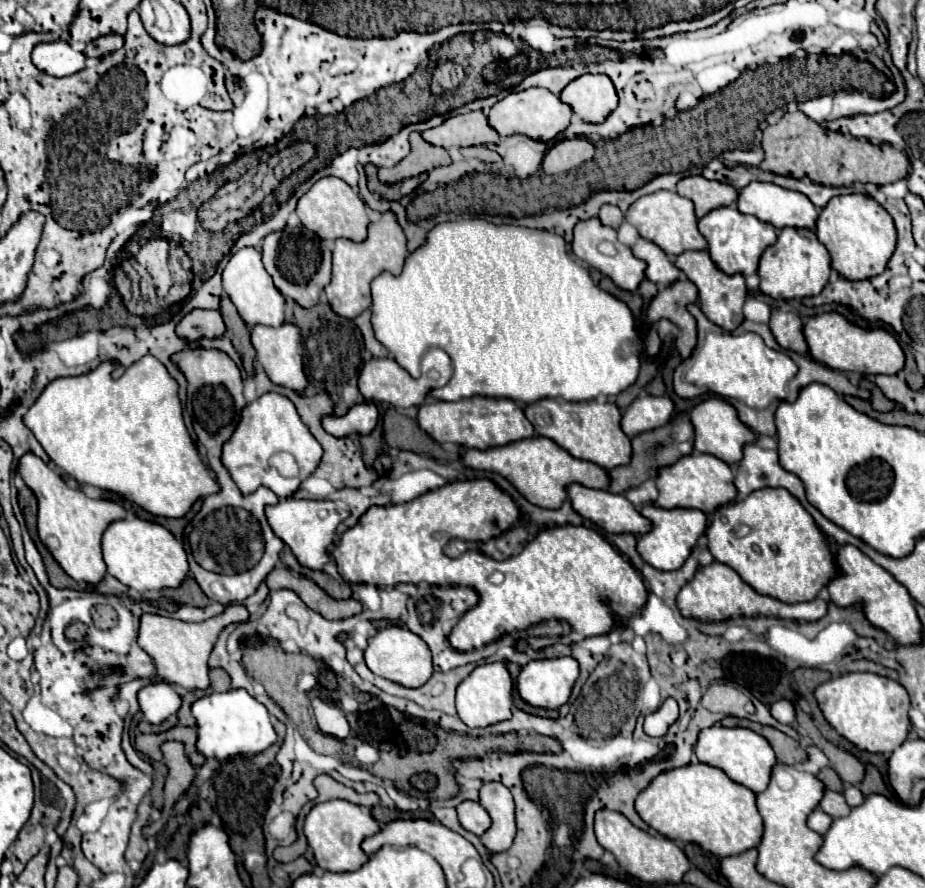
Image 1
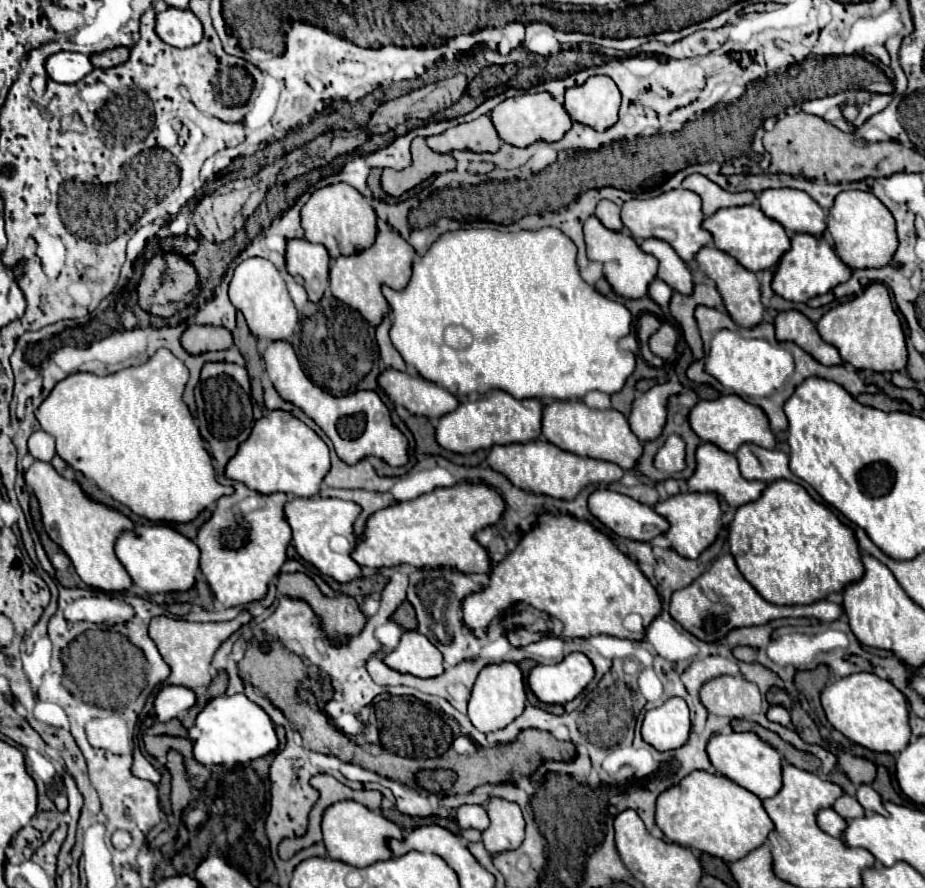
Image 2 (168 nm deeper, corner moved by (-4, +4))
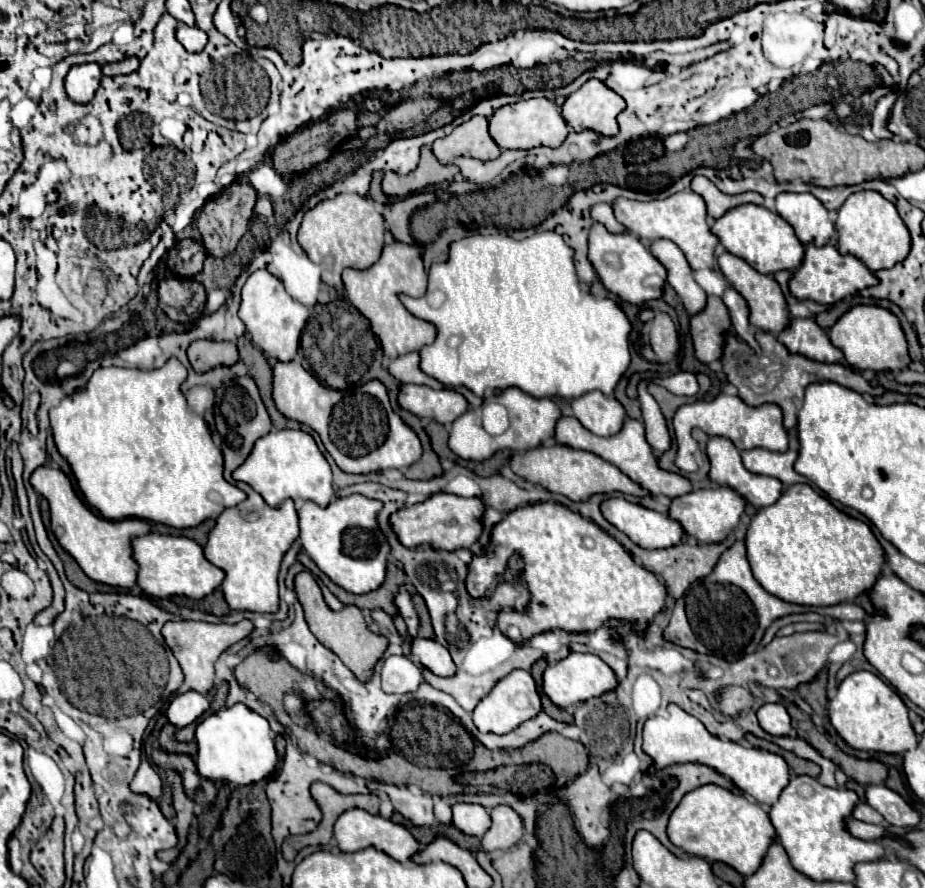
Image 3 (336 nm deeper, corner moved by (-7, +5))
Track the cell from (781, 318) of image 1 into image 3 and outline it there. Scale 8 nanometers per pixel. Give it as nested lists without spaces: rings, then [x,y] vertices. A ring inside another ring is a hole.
[[[793,318],[791,324],[777,334],[777,340],[791,352],[827,364],[843,362],[843,352],[835,348],[823,328],[811,318]]]

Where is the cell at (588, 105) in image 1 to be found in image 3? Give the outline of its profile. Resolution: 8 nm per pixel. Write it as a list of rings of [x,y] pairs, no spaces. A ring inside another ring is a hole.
[[[591,78],[565,100],[561,116],[575,132],[593,130],[603,136],[615,136],[619,132],[615,118],[623,110],[625,100],[601,80]]]

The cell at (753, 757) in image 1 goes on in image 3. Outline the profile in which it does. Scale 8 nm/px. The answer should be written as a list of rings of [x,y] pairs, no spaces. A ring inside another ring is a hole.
[[[669,704],[663,712],[649,718],[643,728],[643,752],[653,760],[649,766],[649,774],[663,770],[673,764],[705,764],[719,772],[721,776],[731,778],[731,782],[741,788],[745,794],[753,796],[763,806],[773,806],[781,794],[781,790],[789,784],[789,768],[781,756],[759,748],[743,748],[737,742],[717,738],[705,730],[705,726],[683,712],[679,706]]]

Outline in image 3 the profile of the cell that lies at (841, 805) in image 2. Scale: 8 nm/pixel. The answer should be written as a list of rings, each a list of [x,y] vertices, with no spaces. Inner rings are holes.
[[[857,804],[857,808],[853,810],[853,818],[861,820],[861,822],[869,822],[869,824],[883,824],[883,816],[873,810],[869,804]]]

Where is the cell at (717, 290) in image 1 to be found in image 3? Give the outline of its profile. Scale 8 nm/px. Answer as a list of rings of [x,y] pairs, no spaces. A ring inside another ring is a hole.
[[[725,252],[723,256],[717,258],[717,266],[723,272],[723,276],[727,278],[727,282],[747,300],[747,304],[751,308],[751,318],[749,320],[751,320],[751,324],[755,328],[761,328],[761,330],[771,332],[771,334],[779,334],[783,328],[789,326],[791,314],[787,310],[787,302],[785,302],[785,296],[781,292],[781,286],[777,284],[777,280],[773,276],[759,274],[743,258],[737,258],[737,256],[729,254],[729,252]]]

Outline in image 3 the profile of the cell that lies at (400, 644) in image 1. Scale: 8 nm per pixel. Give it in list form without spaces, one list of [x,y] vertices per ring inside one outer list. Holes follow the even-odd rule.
[[[415,638],[411,644],[411,652],[433,674],[437,674],[437,676],[453,676],[455,674],[455,664],[451,660],[451,654],[439,642]]]

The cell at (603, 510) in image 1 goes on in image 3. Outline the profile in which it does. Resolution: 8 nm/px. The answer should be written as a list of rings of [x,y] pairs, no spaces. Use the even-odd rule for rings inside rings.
[[[623,498],[605,500],[601,510],[615,528],[619,528],[645,550],[671,548],[677,546],[683,538],[683,528],[679,522],[671,520],[667,514],[631,504]]]

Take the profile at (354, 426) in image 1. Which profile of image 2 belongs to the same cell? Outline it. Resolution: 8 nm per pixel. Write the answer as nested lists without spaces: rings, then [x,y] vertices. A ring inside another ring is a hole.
[[[270,341],[266,351],[262,353],[266,371],[270,381],[274,383],[276,391],[290,403],[298,405],[308,417],[312,417],[322,431],[332,439],[336,453],[342,461],[350,465],[360,461],[360,457],[380,457],[392,467],[404,465],[408,461],[408,441],[406,437],[392,425],[388,407],[380,401],[374,391],[360,391],[352,393],[352,397],[332,397],[324,393],[324,389],[316,387],[300,367],[294,347],[288,341]]]

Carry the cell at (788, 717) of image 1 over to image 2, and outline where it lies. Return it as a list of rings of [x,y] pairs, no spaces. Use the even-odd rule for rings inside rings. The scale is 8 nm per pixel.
[[[772,705],[770,709],[768,709],[768,719],[770,721],[776,721],[776,723],[780,723],[780,725],[786,725],[786,727],[790,727],[790,713],[782,707],[782,705]]]

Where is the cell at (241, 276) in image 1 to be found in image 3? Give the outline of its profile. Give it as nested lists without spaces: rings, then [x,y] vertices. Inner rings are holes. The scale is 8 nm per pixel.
[[[253,272],[249,276],[249,280],[245,282],[243,290],[241,290],[243,302],[239,308],[239,318],[245,322],[253,342],[265,350],[265,354],[271,360],[279,360],[279,362],[291,362],[299,350],[299,338],[301,338],[301,330],[307,324],[311,310],[303,304],[299,304],[297,300],[293,300],[283,284],[279,280],[275,280],[275,276],[271,276],[269,272]]]

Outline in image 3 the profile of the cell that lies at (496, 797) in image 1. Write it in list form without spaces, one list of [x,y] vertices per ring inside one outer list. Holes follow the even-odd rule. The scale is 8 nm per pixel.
[[[497,806],[491,812],[491,818],[493,818],[493,826],[481,838],[485,852],[507,850],[523,838],[523,820],[513,808]]]

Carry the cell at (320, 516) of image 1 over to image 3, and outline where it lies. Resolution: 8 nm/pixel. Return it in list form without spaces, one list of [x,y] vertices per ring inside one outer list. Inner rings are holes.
[[[351,494],[347,498],[339,498],[331,502],[327,508],[319,508],[315,502],[305,502],[299,510],[299,526],[301,526],[301,542],[309,558],[323,570],[337,586],[351,594],[367,594],[371,590],[377,590],[385,580],[387,570],[387,556],[391,554],[389,542],[385,542],[383,532],[377,524],[377,514],[383,508],[379,500],[367,498],[363,494]]]

